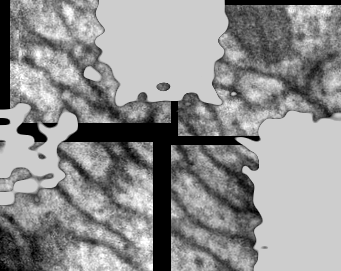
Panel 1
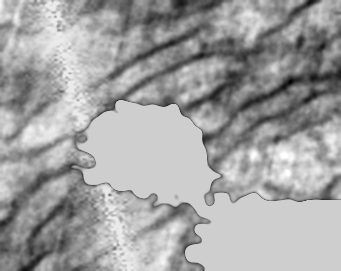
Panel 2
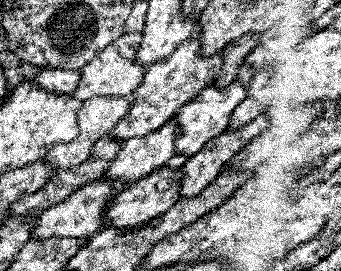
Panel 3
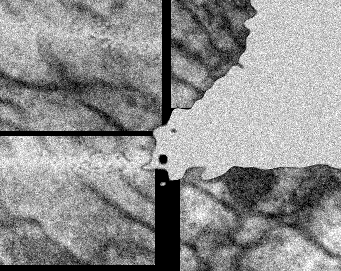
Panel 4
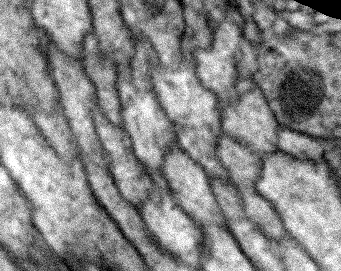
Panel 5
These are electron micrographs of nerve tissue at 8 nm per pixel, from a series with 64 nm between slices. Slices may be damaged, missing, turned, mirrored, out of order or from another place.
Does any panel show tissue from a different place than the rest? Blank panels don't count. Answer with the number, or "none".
none

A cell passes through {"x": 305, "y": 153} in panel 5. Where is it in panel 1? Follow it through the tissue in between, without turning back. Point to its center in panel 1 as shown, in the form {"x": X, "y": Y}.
{"x": 256, "y": 89}

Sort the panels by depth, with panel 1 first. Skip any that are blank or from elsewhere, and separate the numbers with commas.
1, 4, 2, 3, 5

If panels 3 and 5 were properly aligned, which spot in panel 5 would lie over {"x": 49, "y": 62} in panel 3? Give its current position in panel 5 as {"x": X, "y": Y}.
{"x": 307, "y": 128}

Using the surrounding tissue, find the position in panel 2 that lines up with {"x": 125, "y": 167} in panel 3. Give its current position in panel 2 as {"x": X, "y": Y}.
{"x": 225, "y": 107}

